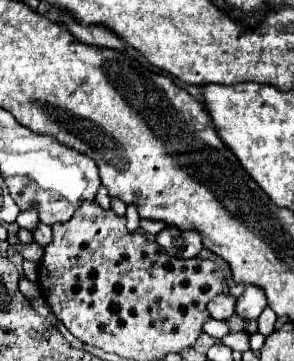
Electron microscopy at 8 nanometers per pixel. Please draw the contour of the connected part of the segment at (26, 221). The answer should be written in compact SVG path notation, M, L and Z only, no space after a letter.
M31 209L29 211L21 211L16 219L16 223L20 228L33 231L39 223L37 211L35 211L35 209Z

